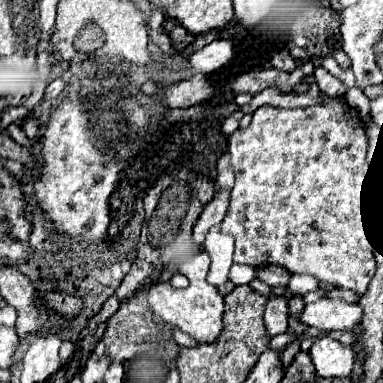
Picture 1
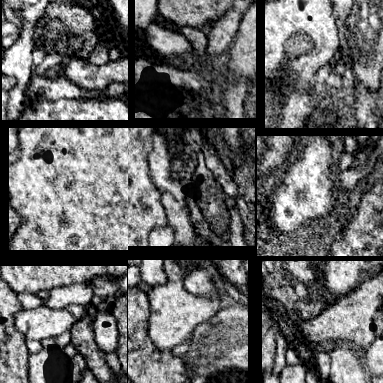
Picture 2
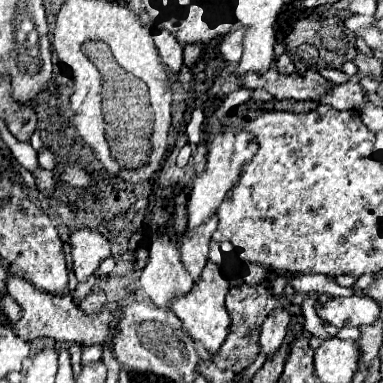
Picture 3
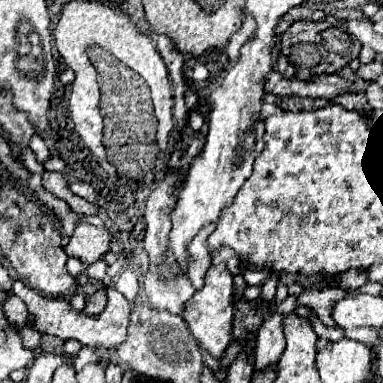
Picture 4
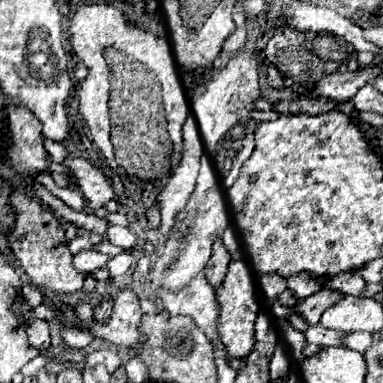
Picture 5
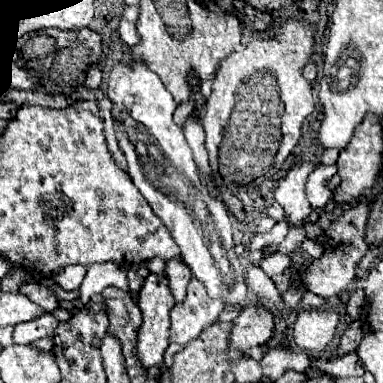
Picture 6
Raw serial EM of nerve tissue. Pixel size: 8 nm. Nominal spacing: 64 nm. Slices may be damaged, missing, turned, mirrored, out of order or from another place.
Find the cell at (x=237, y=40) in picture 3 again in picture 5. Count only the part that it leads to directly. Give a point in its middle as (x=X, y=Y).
(x=235, y=43)

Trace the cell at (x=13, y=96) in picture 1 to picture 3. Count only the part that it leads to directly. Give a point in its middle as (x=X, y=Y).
(x=20, y=119)

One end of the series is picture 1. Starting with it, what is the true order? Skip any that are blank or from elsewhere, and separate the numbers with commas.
1, 2, 3, 4, 5, 6

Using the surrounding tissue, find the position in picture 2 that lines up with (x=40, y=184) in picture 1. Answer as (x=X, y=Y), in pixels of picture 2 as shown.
(x=344, y=192)

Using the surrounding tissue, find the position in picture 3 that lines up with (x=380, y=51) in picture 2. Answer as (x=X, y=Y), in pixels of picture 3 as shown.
(x=11, y=51)

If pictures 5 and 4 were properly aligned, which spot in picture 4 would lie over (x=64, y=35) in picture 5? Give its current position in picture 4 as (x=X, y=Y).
(x=55, y=38)

